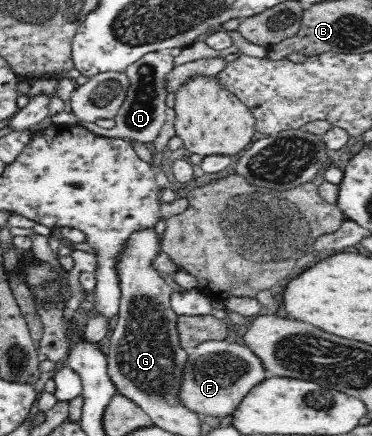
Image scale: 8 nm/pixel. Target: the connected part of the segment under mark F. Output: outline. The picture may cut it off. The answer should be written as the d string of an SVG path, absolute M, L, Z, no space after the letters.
M225 340L202 342L189 350L187 357L177 399L190 412L203 416L230 416L252 386L269 375L251 350Z

